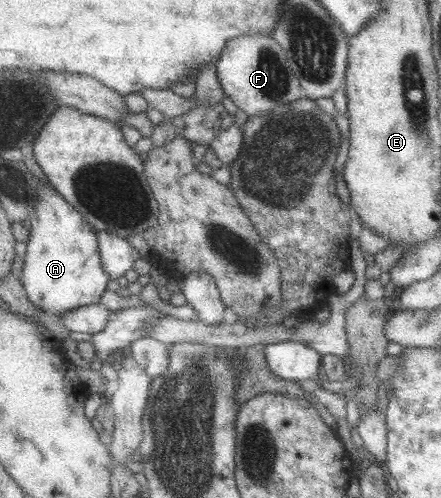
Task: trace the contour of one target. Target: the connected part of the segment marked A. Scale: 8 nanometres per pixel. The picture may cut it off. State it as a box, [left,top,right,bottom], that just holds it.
[21,182,112,317]

